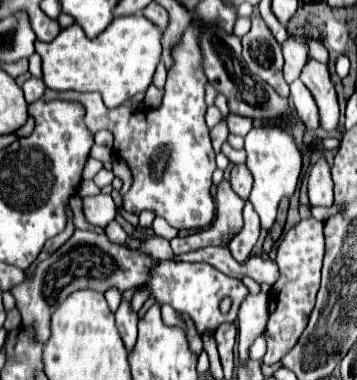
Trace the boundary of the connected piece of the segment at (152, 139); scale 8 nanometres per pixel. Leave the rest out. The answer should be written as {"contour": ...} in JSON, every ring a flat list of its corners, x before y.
{"contour":[[193,25,187,27,183,39,179,41,179,45,173,49,173,59,175,65,169,71,167,77,167,85,165,85,165,97,163,103,157,109,131,109,127,105,121,105,117,109,107,109,103,105,103,99,99,93,75,93,75,91,53,91,47,89,43,93,45,101,73,101,73,103,81,103,85,107,85,125,95,134,101,129,109,129,115,135,115,153,127,161,127,165,133,171,133,185,129,189,127,195,123,195,123,209,131,211,131,213,141,213,145,209,155,211,157,215,161,215,169,225,173,225,175,229,203,229,207,227,213,217,215,217,215,205,211,199,211,175,215,171,215,151,211,147,211,139,209,139,209,129,205,125,205,73,201,69,201,51,199,51,199,29]]}

